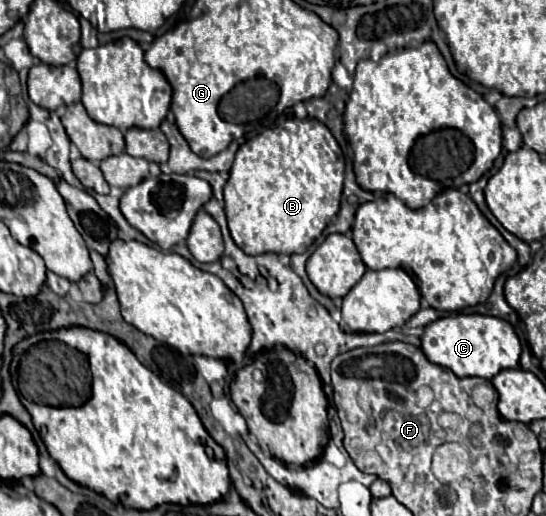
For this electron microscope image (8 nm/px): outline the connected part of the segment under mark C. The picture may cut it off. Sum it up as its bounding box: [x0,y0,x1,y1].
[422,315,520,379]

